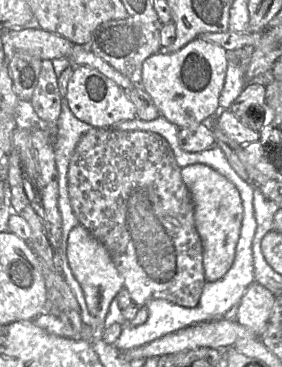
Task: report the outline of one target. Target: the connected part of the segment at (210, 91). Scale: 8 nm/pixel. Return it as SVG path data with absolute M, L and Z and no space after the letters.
M196 38L174 53L159 51L147 58L142 65L140 85L153 100L160 116L180 129L196 127L208 123L219 113L219 96L226 71L226 50Z

